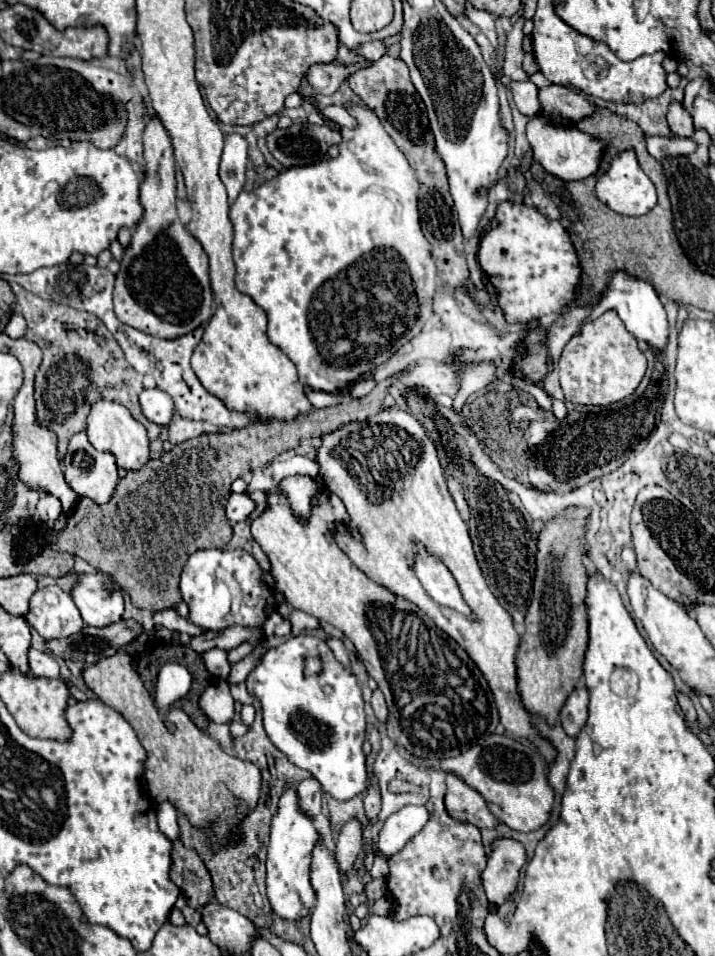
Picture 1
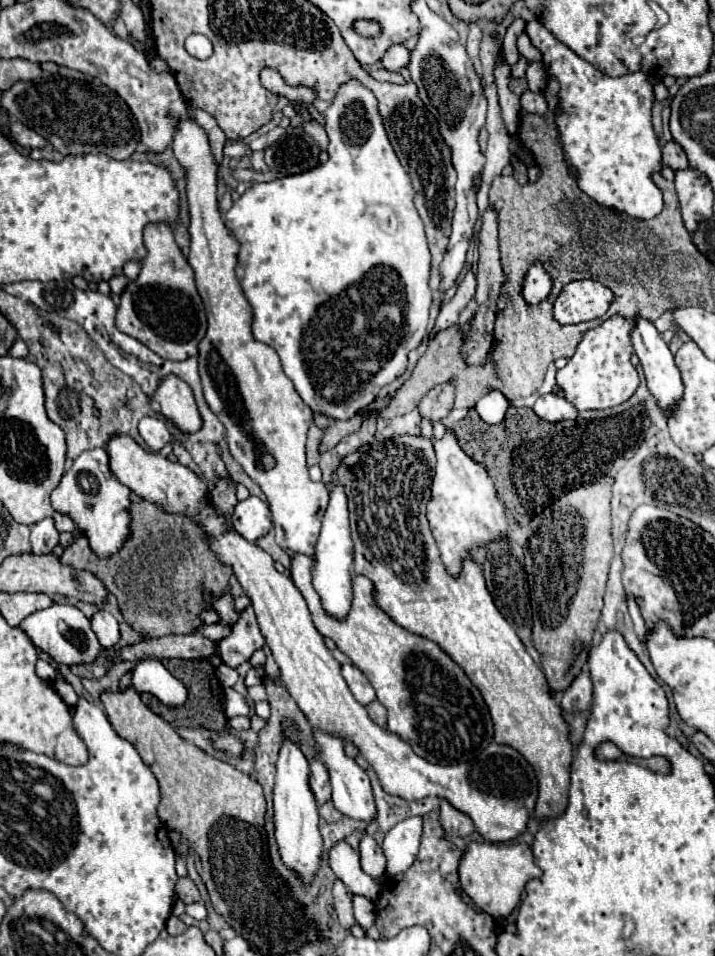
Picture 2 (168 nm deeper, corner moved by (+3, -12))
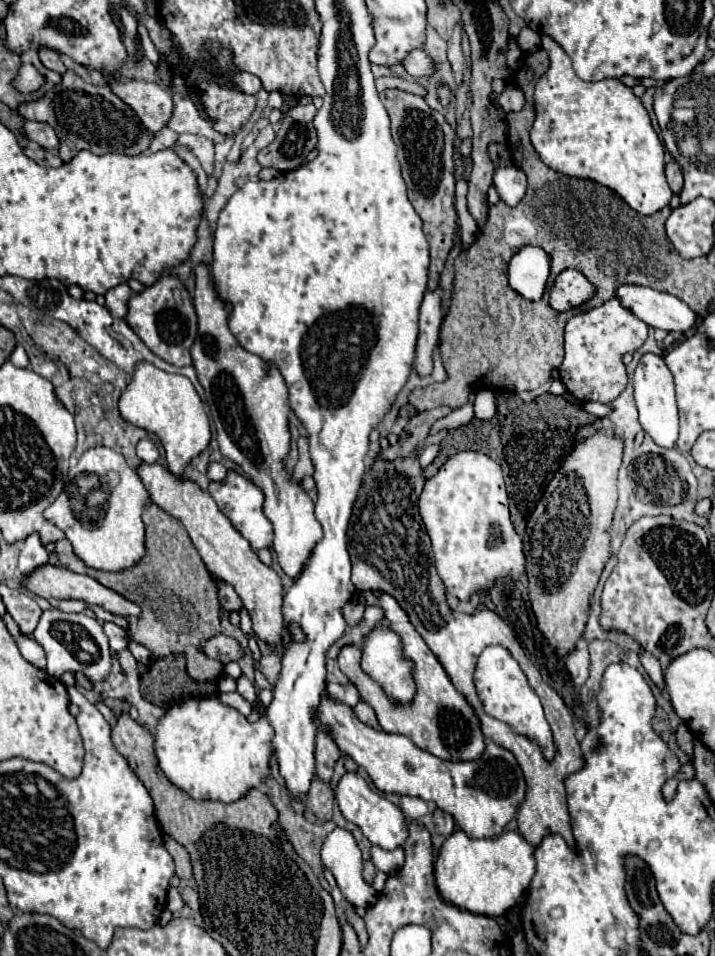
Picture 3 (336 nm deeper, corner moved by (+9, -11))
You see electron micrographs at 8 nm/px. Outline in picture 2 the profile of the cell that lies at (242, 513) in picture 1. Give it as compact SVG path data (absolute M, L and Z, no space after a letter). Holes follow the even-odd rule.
M248 496L244 502L236 504L232 514L232 526L242 538L254 542L256 538L264 536L270 530L272 526L270 510L260 498Z

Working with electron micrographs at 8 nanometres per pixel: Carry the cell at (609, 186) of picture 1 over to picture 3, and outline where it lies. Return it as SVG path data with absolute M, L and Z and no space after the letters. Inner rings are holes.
M542 35L542 47L550 55L548 71L538 79L534 89L534 111L536 119L530 129L530 141L540 155L540 161L564 175L584 177L596 183L602 183L616 191L634 211L642 215L654 215L662 207L666 207L672 199L672 191L664 177L664 147L656 131L652 129L650 117L642 107L640 99L634 97L632 89L620 83L618 79L604 79L598 83L582 81L574 69L570 57L564 49L548 35Z

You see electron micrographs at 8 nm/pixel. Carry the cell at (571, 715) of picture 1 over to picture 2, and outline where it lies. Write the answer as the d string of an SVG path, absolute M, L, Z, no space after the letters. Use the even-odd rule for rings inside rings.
M582 672L572 686L564 692L562 700L560 700L560 708L564 712L586 712L590 708L592 702L592 680L586 672Z

